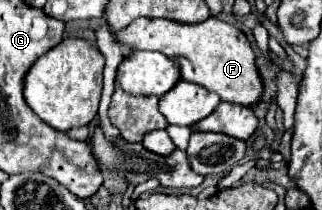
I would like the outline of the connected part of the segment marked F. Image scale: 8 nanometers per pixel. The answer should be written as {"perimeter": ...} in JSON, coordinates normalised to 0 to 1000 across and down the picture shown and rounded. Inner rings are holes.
{"perimeter":[[[422,86],[398,133],[354,162],[373,219],[404,238],[491,238],[522,276],[547,276],[565,371],[677,438],[696,486],[789,505],[807,486],[820,400],[795,314],[795,257],[764,162],[683,86],[646,86],[621,114],[559,114],[509,86]]]}

